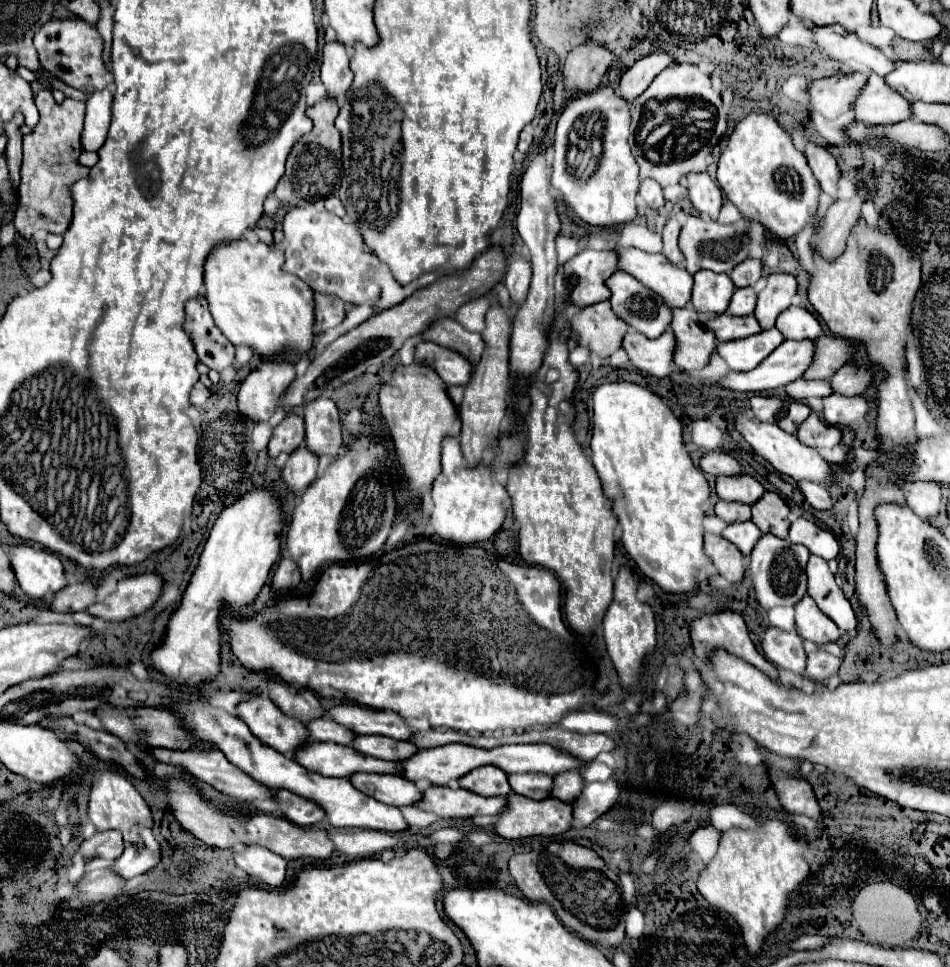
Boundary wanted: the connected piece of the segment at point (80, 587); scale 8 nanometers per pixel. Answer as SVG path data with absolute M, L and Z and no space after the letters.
M76 583L76 585L68 585L64 589L60 589L52 603L50 609L56 613L76 613L76 611L86 611L92 601L94 601L96 589L90 587L88 583Z

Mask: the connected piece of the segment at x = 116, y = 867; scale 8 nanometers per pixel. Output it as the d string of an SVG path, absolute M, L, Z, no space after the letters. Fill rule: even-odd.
M128 845L124 853L110 865L110 869L122 879L132 879L136 875L152 869L160 859L160 851L150 851L140 845Z

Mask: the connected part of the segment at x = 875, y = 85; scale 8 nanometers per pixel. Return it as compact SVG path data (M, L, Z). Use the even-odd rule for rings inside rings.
M872 75L856 95L852 113L856 121L864 123L898 123L910 119L910 103L886 87L882 77Z

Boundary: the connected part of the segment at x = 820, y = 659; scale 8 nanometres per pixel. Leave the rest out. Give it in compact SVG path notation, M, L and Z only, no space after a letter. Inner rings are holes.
M816 651L808 655L808 667L806 673L812 681L816 683L824 683L828 677L836 675L838 669L842 665L842 659L826 653L826 651Z

